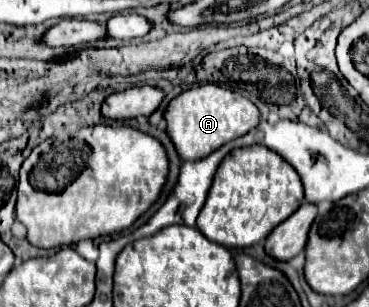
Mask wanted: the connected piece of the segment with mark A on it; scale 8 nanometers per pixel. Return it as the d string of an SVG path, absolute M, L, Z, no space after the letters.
M203 84L173 98L167 106L165 120L167 134L171 136L181 160L203 160L203 156L209 156L209 152L215 152L229 140L245 136L245 132L253 130L259 124L259 110L251 100L237 92L215 84Z

